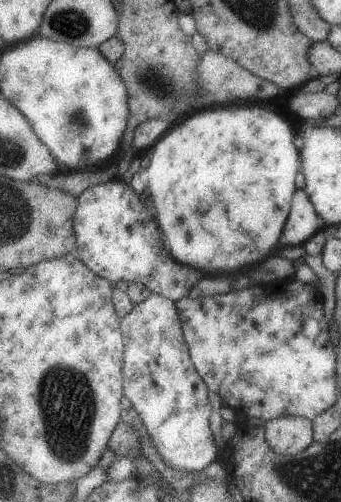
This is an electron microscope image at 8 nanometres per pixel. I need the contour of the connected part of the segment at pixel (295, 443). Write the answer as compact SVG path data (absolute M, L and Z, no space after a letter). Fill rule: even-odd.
M282 416L266 422L270 447L283 456L291 456L309 447L313 441L313 424L302 416Z

